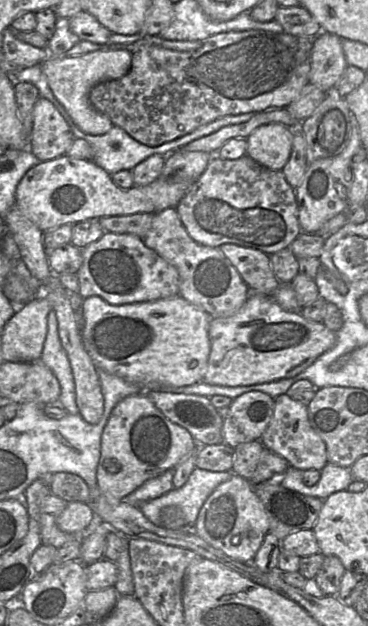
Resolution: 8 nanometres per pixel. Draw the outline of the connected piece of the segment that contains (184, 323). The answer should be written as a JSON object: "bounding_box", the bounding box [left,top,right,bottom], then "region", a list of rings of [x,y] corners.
{"bounding_box":[81,295,211,389],"region":[[[180,295],[165,299],[158,299],[154,301],[122,305],[112,305],[107,303],[99,296],[90,296],[84,298],[83,309],[84,326],[81,330],[81,337],[87,353],[89,354],[90,358],[92,359],[98,370],[102,370],[109,374],[116,375],[130,383],[137,384],[141,387],[174,389],[202,382],[210,354],[210,341],[208,330],[211,317],[205,311],[192,305]]]}

